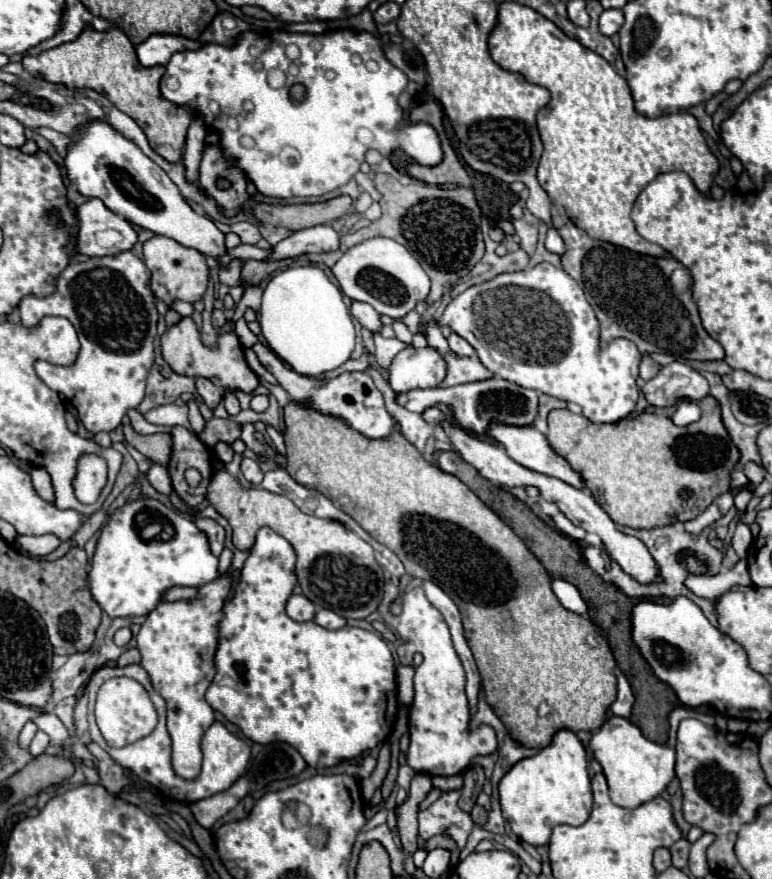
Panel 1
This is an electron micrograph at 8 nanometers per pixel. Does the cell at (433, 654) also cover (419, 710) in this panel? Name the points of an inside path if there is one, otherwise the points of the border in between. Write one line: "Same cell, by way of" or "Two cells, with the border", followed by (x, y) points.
Same cell, by way of (419, 686)

